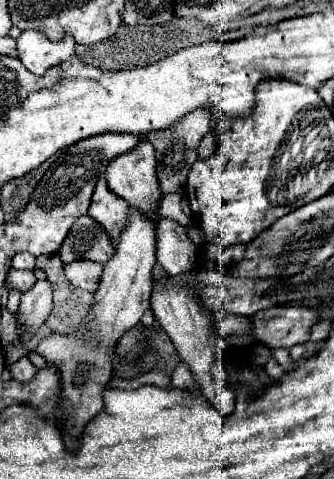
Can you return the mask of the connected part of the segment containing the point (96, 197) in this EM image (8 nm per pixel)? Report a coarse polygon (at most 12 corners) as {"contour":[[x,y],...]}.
{"contour":[[100,176],[88,214],[108,230],[120,236],[128,204],[110,192]]}

